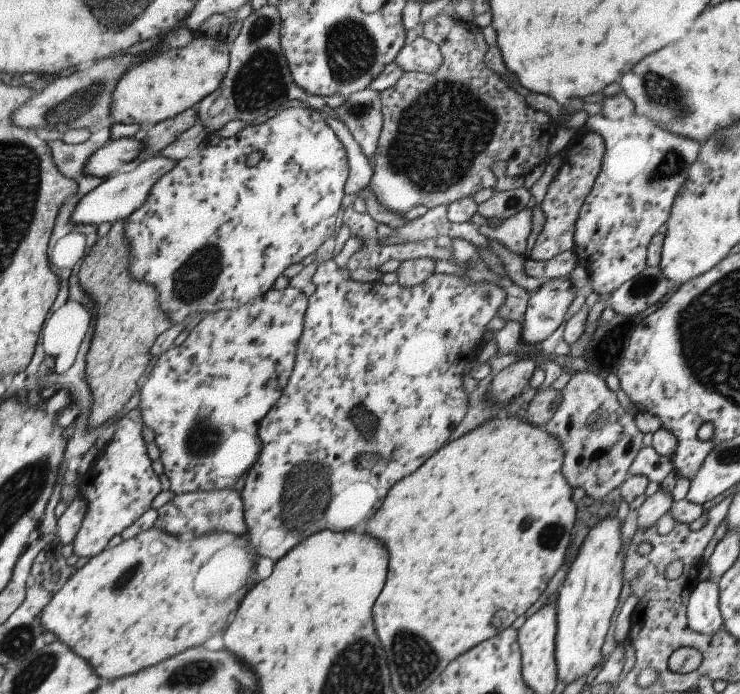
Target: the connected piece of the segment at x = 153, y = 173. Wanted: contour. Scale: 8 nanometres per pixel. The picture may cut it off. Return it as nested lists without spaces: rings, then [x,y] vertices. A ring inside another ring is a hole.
[[[159,153],[156,156],[140,161],[140,164],[131,172],[105,178],[102,184],[99,184],[79,201],[74,212],[69,217],[70,229],[82,229],[84,224],[100,226],[104,222],[110,222],[112,225],[114,222],[118,222],[118,220],[127,219],[128,216],[136,212],[144,204],[154,183],[160,180],[164,174],[168,174],[176,164],[178,164],[178,160],[166,158],[162,153]]]

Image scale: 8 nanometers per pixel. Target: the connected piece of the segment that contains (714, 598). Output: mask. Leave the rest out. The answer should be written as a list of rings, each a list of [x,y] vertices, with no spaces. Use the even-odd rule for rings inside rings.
[[[714,580],[699,581],[693,588],[687,604],[687,624],[692,630],[712,636],[723,628],[719,592]]]

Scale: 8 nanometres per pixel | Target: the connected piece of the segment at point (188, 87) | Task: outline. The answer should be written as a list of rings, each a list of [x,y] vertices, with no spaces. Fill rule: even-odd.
[[[196,34],[191,43],[178,50],[166,50],[128,70],[112,92],[110,116],[114,123],[149,127],[195,107],[212,94],[229,68],[226,40]]]

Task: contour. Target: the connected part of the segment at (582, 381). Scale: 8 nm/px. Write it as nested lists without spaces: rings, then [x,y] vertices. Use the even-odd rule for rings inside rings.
[[[578,371],[561,392],[562,402],[544,428],[564,450],[564,478],[572,489],[582,488],[592,498],[604,498],[630,476],[630,465],[643,447],[643,432],[638,430],[635,416],[608,389],[603,375]]]

